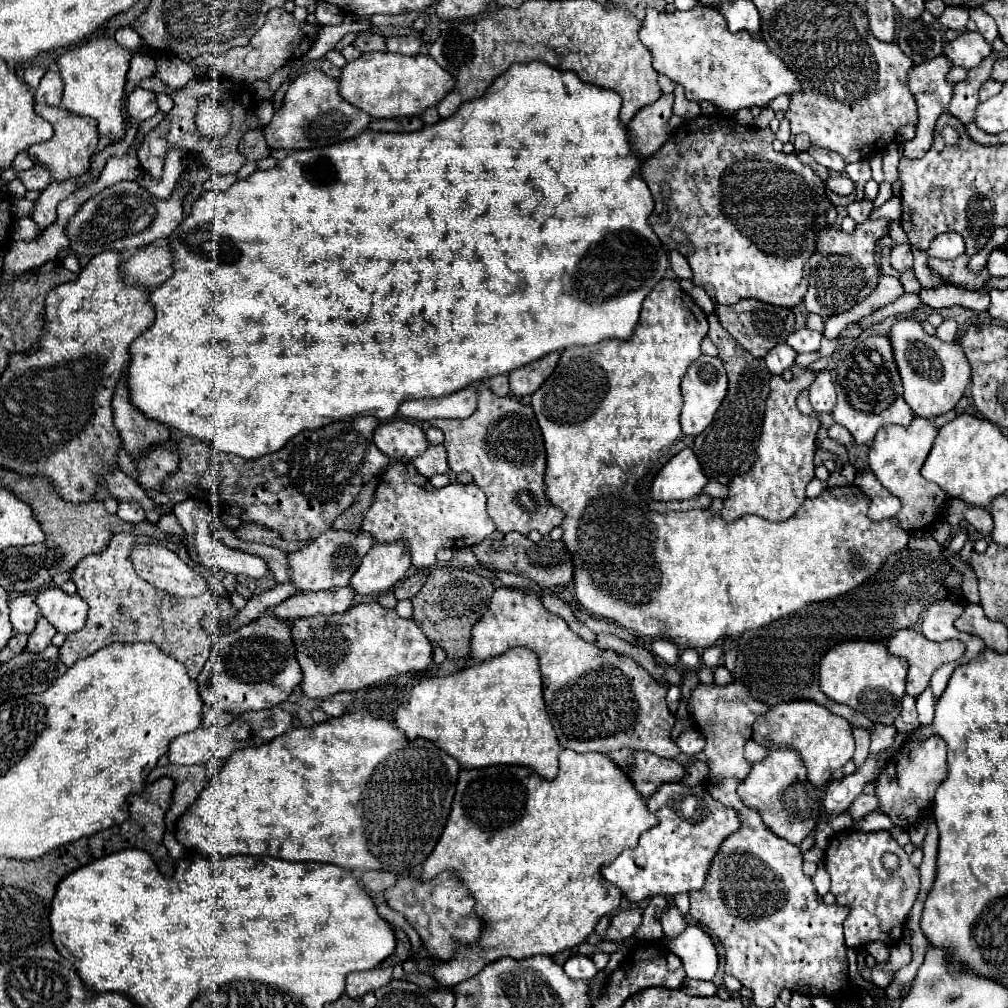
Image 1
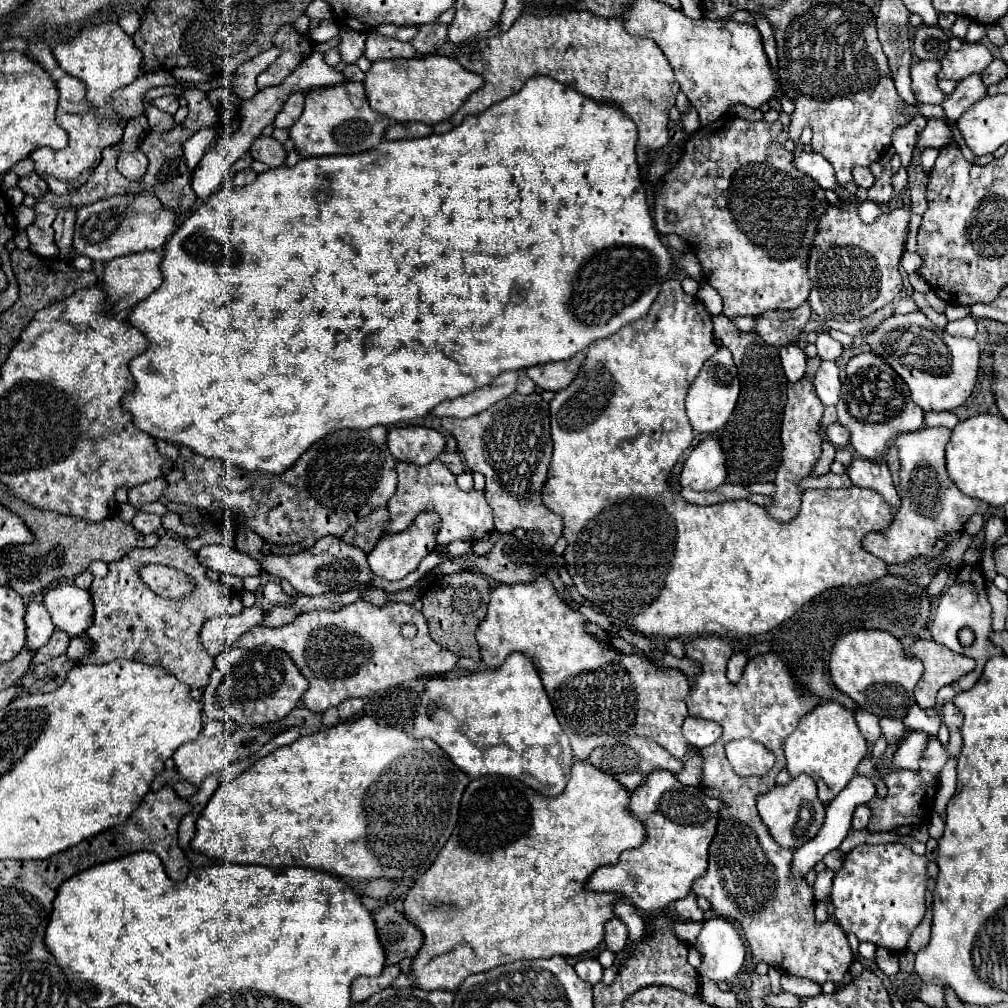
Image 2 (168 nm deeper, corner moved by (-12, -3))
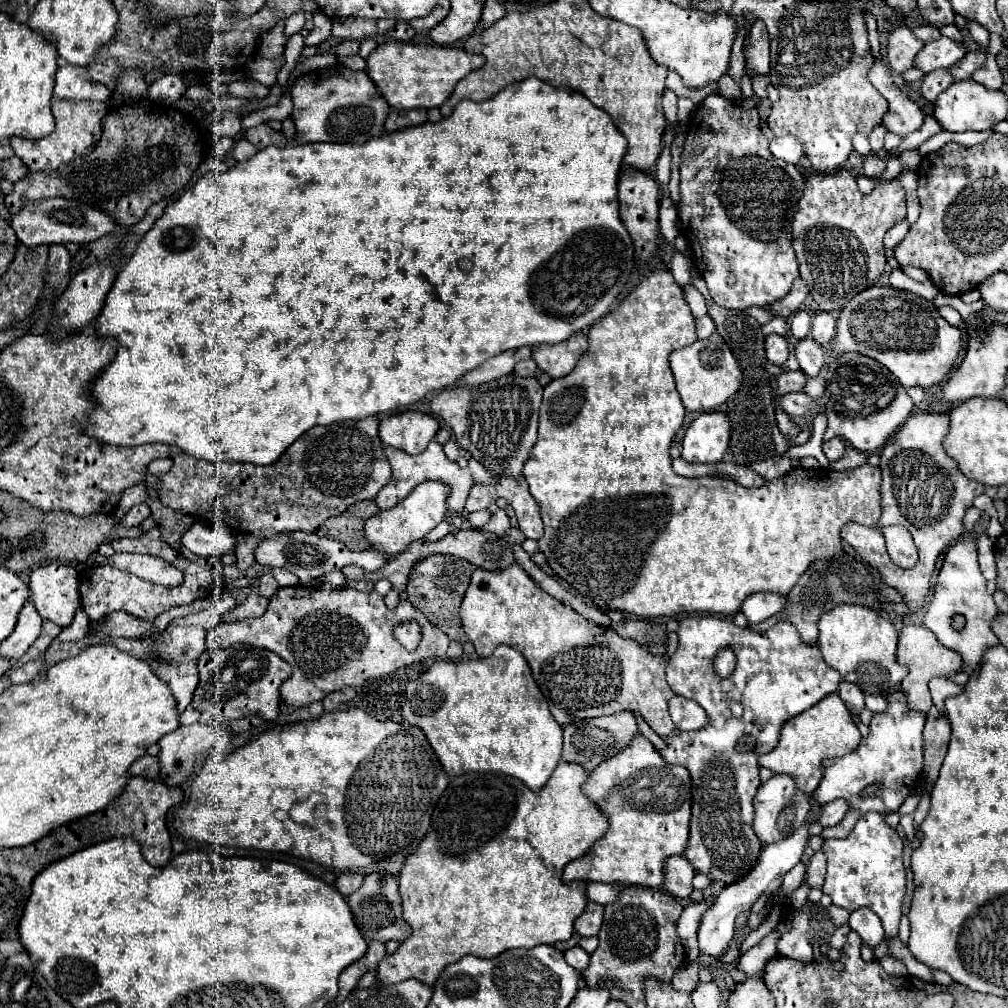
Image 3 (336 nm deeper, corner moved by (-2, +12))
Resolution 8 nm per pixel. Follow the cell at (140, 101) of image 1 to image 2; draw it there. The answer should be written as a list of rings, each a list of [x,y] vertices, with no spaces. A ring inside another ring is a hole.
[[[162,96],[156,98],[156,100],[152,100],[152,104],[156,106],[156,108],[160,108],[160,110],[164,110],[164,112],[168,112],[168,114],[176,114],[176,110],[180,108],[180,104],[178,104],[178,100],[176,100],[176,96]]]

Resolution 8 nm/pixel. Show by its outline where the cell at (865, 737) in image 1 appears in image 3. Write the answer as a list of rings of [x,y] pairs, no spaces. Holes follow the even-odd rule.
[[[840,681],[838,695],[842,697],[844,705],[850,709],[852,715],[860,715],[862,713],[862,709],[864,709],[864,693],[856,685],[846,683],[846,681]]]

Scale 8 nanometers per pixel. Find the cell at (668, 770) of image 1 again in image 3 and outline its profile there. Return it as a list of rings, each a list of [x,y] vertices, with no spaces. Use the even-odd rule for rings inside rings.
[[[628,711],[614,713],[614,715],[608,715],[608,717],[596,717],[596,719],[588,719],[588,721],[578,721],[578,723],[572,723],[572,725],[568,725],[564,729],[562,759],[572,761],[572,763],[580,763],[584,769],[592,771],[600,763],[604,763],[608,757],[614,757],[618,751],[626,749],[628,743],[636,735],[640,735],[638,723],[636,723],[636,717],[632,713],[628,713]]]

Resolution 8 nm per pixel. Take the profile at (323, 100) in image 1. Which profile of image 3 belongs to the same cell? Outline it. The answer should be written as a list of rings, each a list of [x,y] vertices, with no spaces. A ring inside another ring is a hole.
[[[336,65],[332,69],[310,71],[296,79],[290,95],[294,99],[292,121],[296,125],[296,141],[298,143],[318,143],[318,141],[364,143],[364,141],[384,133],[384,117],[388,115],[390,107],[384,101],[384,97],[376,91],[376,87],[370,81],[370,77],[366,75],[366,71],[352,71],[344,65]]]

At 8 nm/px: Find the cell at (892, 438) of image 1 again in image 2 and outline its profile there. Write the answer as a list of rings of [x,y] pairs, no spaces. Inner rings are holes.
[[[920,428],[918,432],[900,434],[890,444],[890,452],[898,452],[898,472],[894,486],[900,496],[900,508],[886,532],[872,532],[862,540],[862,548],[884,560],[886,564],[910,564],[918,558],[940,560],[950,542],[958,540],[964,524],[976,512],[986,512],[986,502],[964,496],[946,474],[944,448],[952,432],[948,428]]]

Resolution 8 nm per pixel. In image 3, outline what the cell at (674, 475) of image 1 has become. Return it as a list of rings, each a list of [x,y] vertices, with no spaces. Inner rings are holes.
[[[710,411],[696,417],[682,441],[682,459],[686,463],[718,463],[728,449],[730,421],[724,413]]]

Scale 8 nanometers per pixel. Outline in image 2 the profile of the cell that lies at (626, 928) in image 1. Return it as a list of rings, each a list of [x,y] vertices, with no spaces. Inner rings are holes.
[[[618,918],[608,920],[606,926],[604,926],[604,944],[606,944],[606,948],[612,950],[614,954],[618,954],[620,950],[624,950],[626,940],[628,940],[626,924]]]

